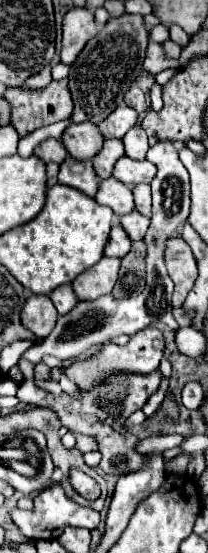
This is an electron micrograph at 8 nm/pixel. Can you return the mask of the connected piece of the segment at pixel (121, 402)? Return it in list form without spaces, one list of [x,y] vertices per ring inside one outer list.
[[[24,359],[20,361],[20,371],[22,383],[18,385],[16,397],[22,403],[32,403],[36,407],[48,407],[48,409],[56,411],[62,425],[68,427],[70,431],[90,433],[92,437],[96,437],[100,453],[102,453],[100,469],[104,473],[120,477],[120,475],[128,475],[132,471],[142,469],[142,465],[146,463],[146,455],[136,451],[138,439],[132,433],[124,431],[124,421],[130,413],[142,409],[142,405],[148,401],[148,397],[158,389],[160,379],[162,379],[160,371],[154,371],[148,375],[114,375],[100,389],[94,389],[90,393],[82,393],[82,399],[70,399],[68,395],[62,395],[56,399],[50,393],[46,393],[44,389],[38,389],[34,385],[34,365]]]

